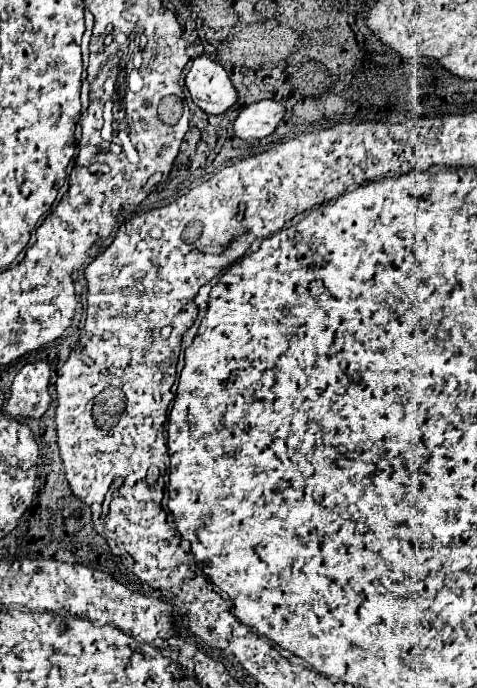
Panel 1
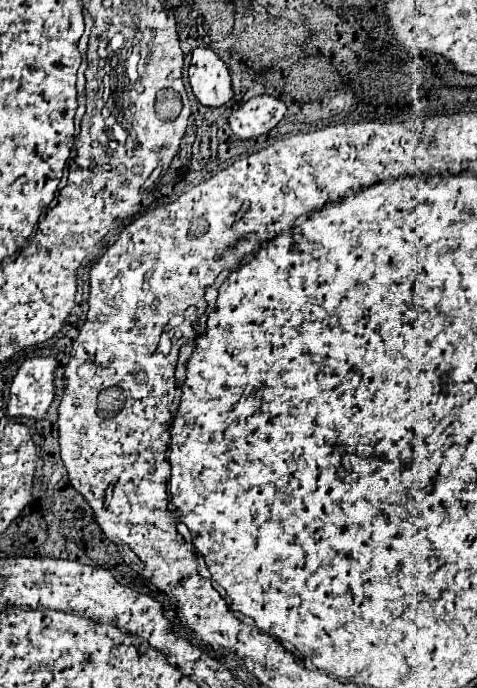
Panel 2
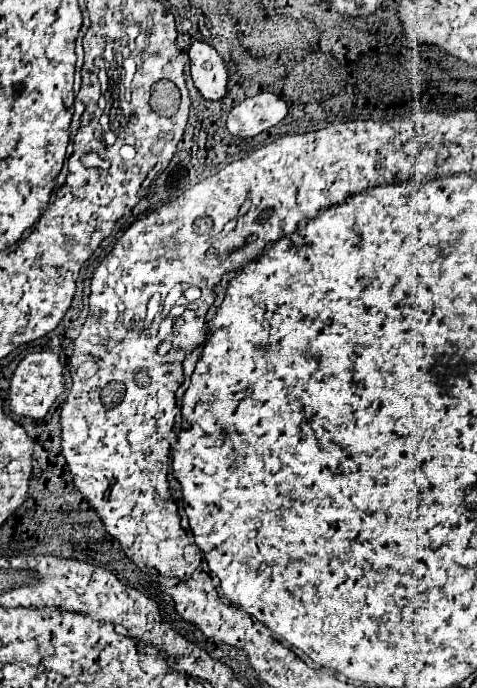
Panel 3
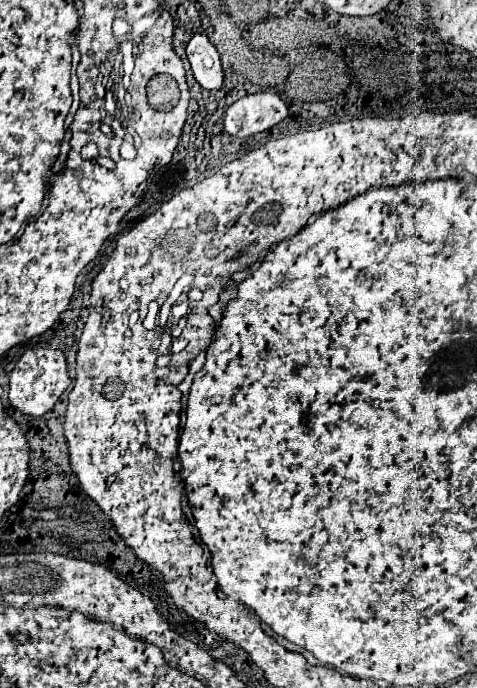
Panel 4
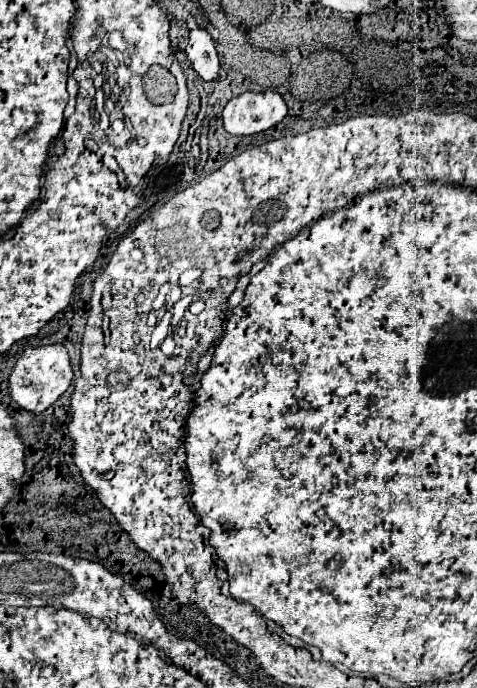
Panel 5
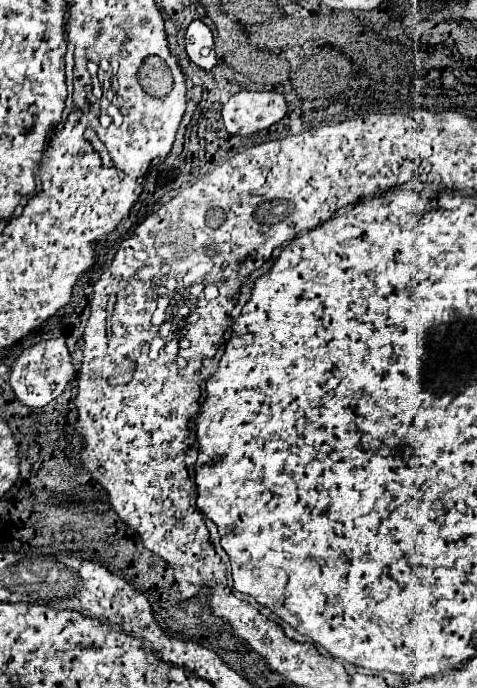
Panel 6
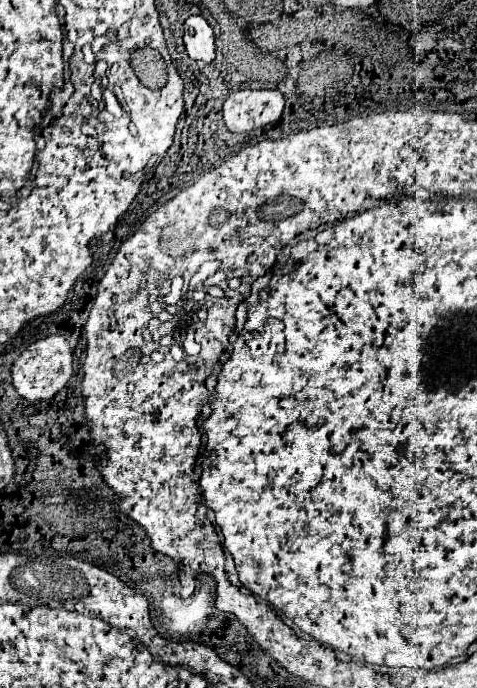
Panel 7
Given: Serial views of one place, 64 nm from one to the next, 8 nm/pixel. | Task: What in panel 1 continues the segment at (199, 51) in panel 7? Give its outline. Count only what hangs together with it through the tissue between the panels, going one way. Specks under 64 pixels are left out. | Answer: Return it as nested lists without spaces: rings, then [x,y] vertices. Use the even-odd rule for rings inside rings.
[[[198,56],[184,78],[184,86],[192,102],[206,114],[224,114],[238,100],[238,92],[232,86],[226,70],[206,58]]]

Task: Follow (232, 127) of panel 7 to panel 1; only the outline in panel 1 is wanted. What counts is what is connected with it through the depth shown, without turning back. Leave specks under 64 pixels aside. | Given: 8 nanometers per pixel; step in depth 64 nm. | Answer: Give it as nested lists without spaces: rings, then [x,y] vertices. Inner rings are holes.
[[[260,100],[240,110],[234,130],[242,140],[260,140],[270,136],[284,118],[284,106],[276,100]]]

